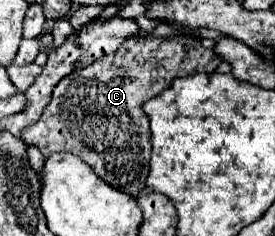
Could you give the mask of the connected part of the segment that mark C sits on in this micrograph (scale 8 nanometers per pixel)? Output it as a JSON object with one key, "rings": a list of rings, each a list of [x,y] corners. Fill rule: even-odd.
{"rings":[[[129,39],[121,43],[121,47],[113,55],[105,55],[105,59],[97,59],[89,67],[81,71],[73,71],[63,77],[53,89],[51,103],[45,107],[41,119],[23,131],[23,139],[27,145],[39,147],[39,151],[49,157],[57,151],[67,151],[81,157],[105,183],[111,187],[141,197],[149,189],[145,187],[145,177],[149,173],[151,159],[151,143],[149,143],[149,121],[141,111],[141,103],[159,95],[165,87],[171,85],[175,77],[187,77],[193,73],[213,73],[221,63],[221,57],[213,49],[205,49],[199,41],[185,43],[185,39],[177,39],[177,43],[165,43],[155,39]]]}

